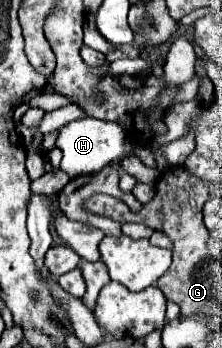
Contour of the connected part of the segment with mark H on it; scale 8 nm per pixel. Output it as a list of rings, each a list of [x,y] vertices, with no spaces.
[[[77,119],[65,125],[55,141],[55,147],[61,149],[61,169],[69,177],[79,177],[79,175],[93,175],[101,171],[103,167],[111,165],[115,159],[119,159],[125,153],[131,153],[135,149],[135,143],[129,141],[125,129],[121,129],[117,123],[111,121],[101,121],[101,119]]]

